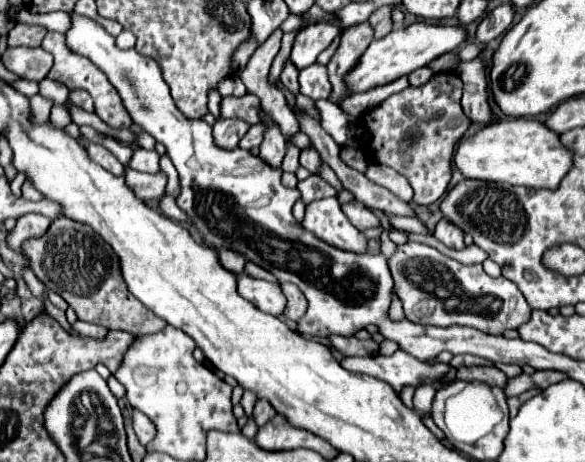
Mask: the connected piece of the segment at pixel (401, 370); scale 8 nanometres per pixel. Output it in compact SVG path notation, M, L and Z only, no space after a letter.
M397 349L393 355L385 357L385 355L371 355L371 357L345 357L341 361L343 367L347 367L347 371L353 373L363 373L363 375L371 375L377 377L381 381L387 381L397 393L401 391L401 387L405 385L419 385L421 377L431 377L431 379L439 379L443 373L449 371L449 365L445 363L423 363L417 357L411 357L409 353Z

